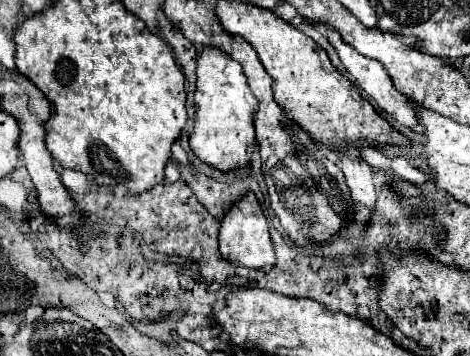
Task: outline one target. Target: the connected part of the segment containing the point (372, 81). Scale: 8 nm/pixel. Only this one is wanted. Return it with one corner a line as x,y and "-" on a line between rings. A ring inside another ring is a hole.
321,24
321,26
323,26
323,28
325,28
325,32
327,32
327,40
329,40
329,42
331,42
331,46
337,50
341,64
343,64
343,66
345,66
345,70
353,76
353,80
355,80
355,84
357,84
357,88
359,88
361,92
365,92
367,96
371,96
371,100
373,100
373,102
375,102
375,104
377,104
385,114
389,114
391,118
395,118
395,120
397,120
397,122
401,122
403,126
415,126
417,116
415,116
413,108
409,106
407,96
399,94
399,92
393,88
393,82
391,82
391,78
389,78
389,74
387,74
385,66
383,66
379,60
373,60
373,58
361,56
355,48
351,48
347,42
343,42
341,34
339,34
335,28
331,28
331,26
327,26
327,24

